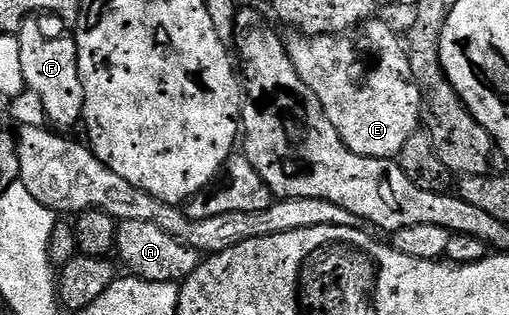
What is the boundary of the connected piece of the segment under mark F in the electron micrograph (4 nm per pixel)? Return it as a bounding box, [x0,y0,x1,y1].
[17,21,84,132]

